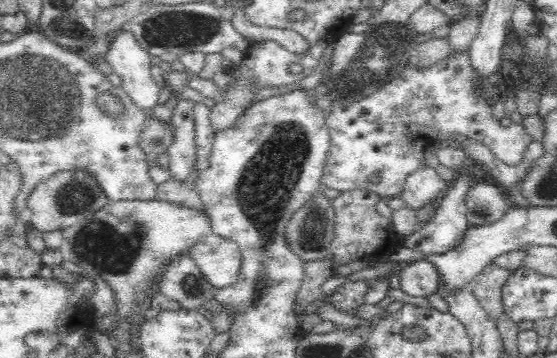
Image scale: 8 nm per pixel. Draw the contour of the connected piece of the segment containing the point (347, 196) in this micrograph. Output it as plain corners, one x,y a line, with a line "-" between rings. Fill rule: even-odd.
355,189
342,192
332,200
336,225
329,252
332,253
330,262
335,276
349,276
360,270
369,270
373,262
383,261
386,254
401,248
402,236
395,232
392,221
375,210
380,198
380,195
366,189

